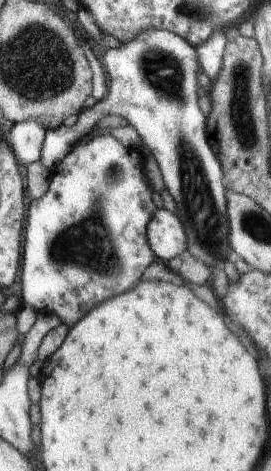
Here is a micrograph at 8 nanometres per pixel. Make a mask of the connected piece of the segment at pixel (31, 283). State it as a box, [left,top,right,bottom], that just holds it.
[21,135,158,328]

